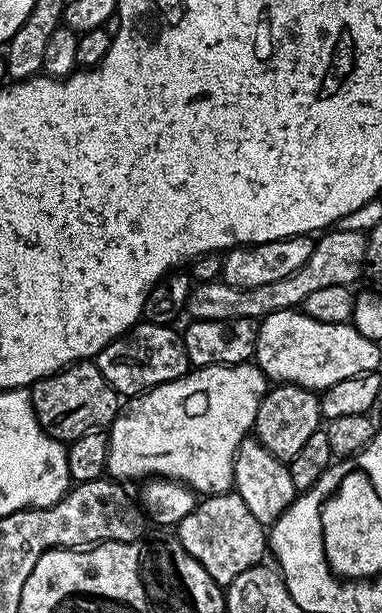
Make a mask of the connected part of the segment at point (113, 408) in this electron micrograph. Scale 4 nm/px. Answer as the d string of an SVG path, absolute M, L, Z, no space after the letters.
M92 361L73 363L63 371L39 379L32 384L30 394L38 425L42 425L52 439L65 445L91 431L111 428L122 410L122 397L112 388L110 381L102 377Z

